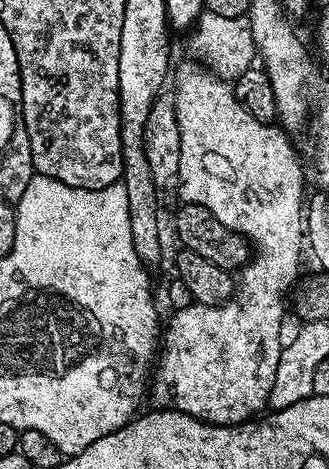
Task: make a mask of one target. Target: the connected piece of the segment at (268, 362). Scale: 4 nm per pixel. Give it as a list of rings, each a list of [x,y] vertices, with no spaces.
[[[193,62],[180,64],[174,79],[174,108],[180,125],[180,169],[176,180],[179,200],[199,203],[208,209],[217,221],[245,236],[256,254],[240,271],[236,301],[216,305],[193,302],[171,314],[170,324],[164,327],[164,342],[152,375],[152,391],[154,387],[154,399],[158,402],[155,404],[159,408],[179,411],[203,419],[205,423],[215,423],[217,427],[232,427],[253,420],[257,416],[254,414],[267,406],[276,377],[277,362],[284,346],[282,306],[285,303],[287,306],[288,292],[299,278],[298,262],[302,251],[304,255],[302,167],[290,144],[291,136],[285,130],[256,121],[256,117],[236,101],[234,88],[227,80],[218,78],[201,62]]]

